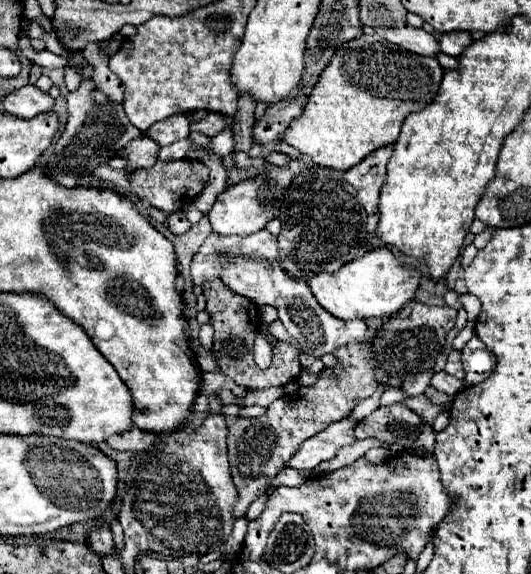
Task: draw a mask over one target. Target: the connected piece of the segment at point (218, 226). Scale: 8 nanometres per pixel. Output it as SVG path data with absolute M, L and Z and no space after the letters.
M269 166L269 178L265 174L257 174L253 178L247 178L235 186L229 186L225 192L221 192L211 208L209 222L213 226L213 232L217 234L239 234L239 236L247 236L253 232L259 232L267 226L267 222L273 220L275 210L279 206L279 190L289 188L289 184L293 182L293 172L283 166Z

